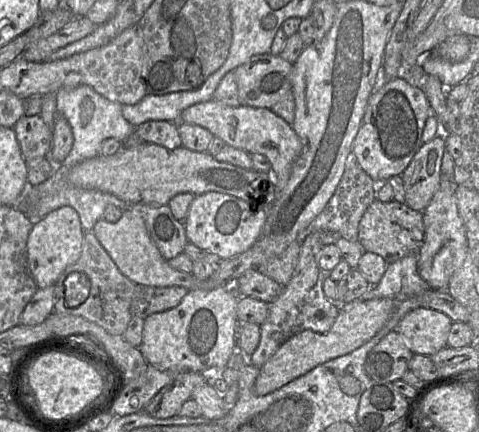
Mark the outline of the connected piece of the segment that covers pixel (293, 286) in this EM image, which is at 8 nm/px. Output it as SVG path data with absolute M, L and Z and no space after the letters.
M309 231L300 244L297 266L290 281L283 286L280 295L268 304L268 316L260 325L260 341L249 357L250 364L260 368L294 334L303 330L326 333L339 313L339 304L327 299L323 292L326 274L320 267L319 258L323 248L321 234L330 231Z

